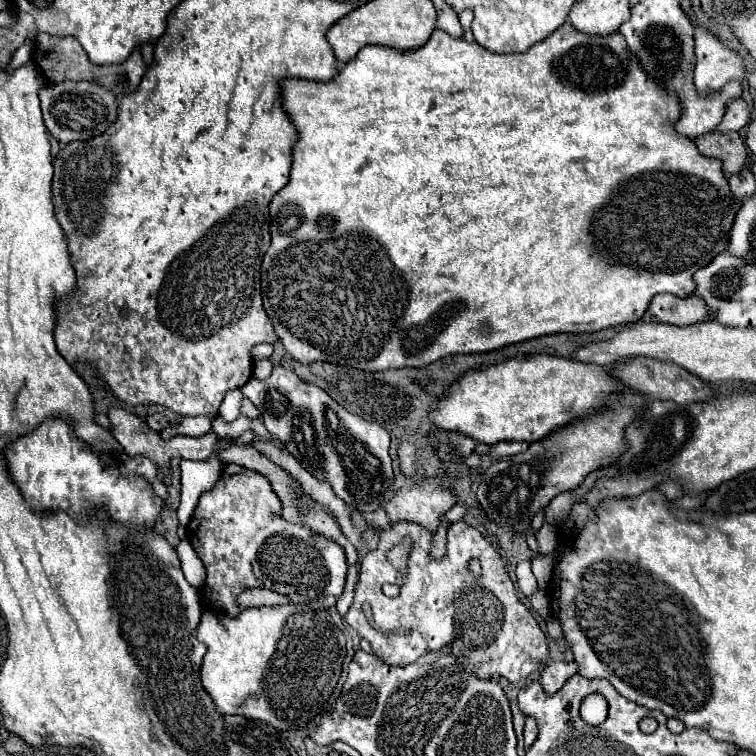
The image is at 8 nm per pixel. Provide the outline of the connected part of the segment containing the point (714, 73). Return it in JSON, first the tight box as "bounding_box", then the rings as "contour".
{"bounding_box":[694,25,746,95],"contour":[[[702,25],[694,27],[694,43],[694,83],[702,95],[708,91],[718,91],[732,79],[744,81],[746,69],[744,59],[738,51],[726,47],[714,33],[706,31]]]}

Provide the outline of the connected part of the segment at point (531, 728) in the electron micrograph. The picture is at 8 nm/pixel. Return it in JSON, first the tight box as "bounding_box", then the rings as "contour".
{"bounding_box":[524,719,538,749],"contour":[[[528,719],[526,721],[526,727],[524,727],[524,739],[526,739],[526,749],[530,749],[532,747],[532,743],[536,741],[536,737],[538,737],[538,727],[536,727],[536,723],[534,723],[534,719]]]}

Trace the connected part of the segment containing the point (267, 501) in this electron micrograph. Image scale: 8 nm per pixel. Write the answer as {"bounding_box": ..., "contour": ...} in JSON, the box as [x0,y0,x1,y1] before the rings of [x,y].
{"bounding_box":[186,463,346,615],"contour":[[[234,463],[224,465],[222,477],[216,483],[216,487],[200,495],[194,515],[186,525],[186,537],[206,567],[208,577],[202,591],[210,609],[222,611],[226,615],[238,615],[240,607],[236,605],[236,597],[246,587],[278,589],[278,593],[284,593],[284,595],[300,593],[312,599],[324,597],[324,595],[334,595],[334,597],[342,595],[344,581],[346,581],[344,549],[332,539],[326,539],[324,535],[314,533],[310,527],[302,523],[286,521],[280,513],[282,513],[282,503],[274,493],[270,481],[256,471],[250,471]]]}

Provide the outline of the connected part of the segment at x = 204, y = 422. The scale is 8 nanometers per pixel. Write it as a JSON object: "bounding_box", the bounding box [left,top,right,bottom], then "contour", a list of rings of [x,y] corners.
{"bounding_box":[178,417,212,437],"contour":[[[182,417],[180,425],[178,425],[178,433],[182,435],[190,435],[190,437],[198,437],[202,433],[206,433],[212,427],[212,417]]]}

